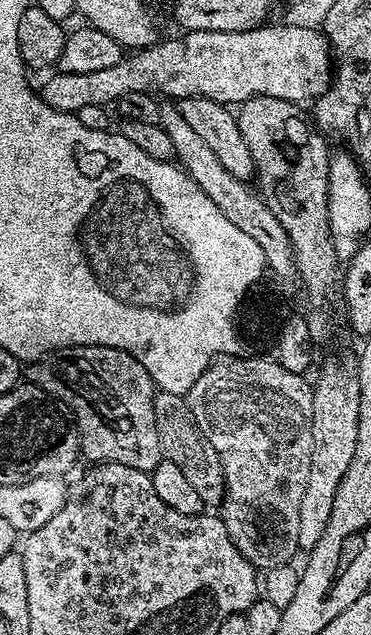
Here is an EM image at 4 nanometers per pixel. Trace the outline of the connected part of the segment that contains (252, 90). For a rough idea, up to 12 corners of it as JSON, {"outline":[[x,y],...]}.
{"outline":[[185,31],[90,74],[57,71],[54,110],[162,92],[300,104],[332,85],[323,31]]}

